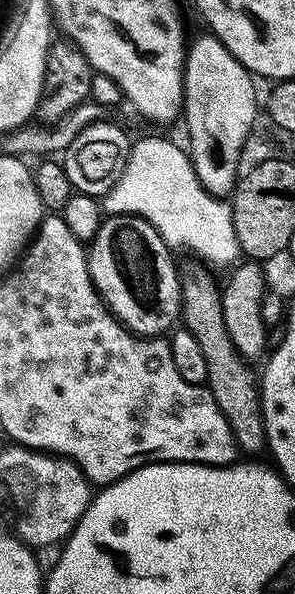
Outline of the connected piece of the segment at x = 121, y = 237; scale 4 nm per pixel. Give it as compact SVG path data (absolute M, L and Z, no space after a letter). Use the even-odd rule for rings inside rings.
M108 214L99 232L90 240L87 251L87 268L99 296L111 314L136 337L159 337L176 326L183 309L183 285L180 268L175 268L175 256L157 229L137 215Z

